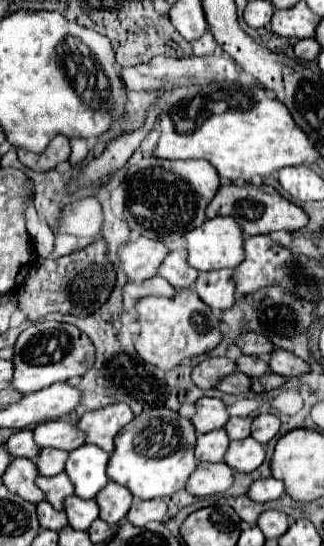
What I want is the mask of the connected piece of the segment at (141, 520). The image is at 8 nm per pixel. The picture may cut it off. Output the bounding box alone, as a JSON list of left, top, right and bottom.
[125,499,167,527]

